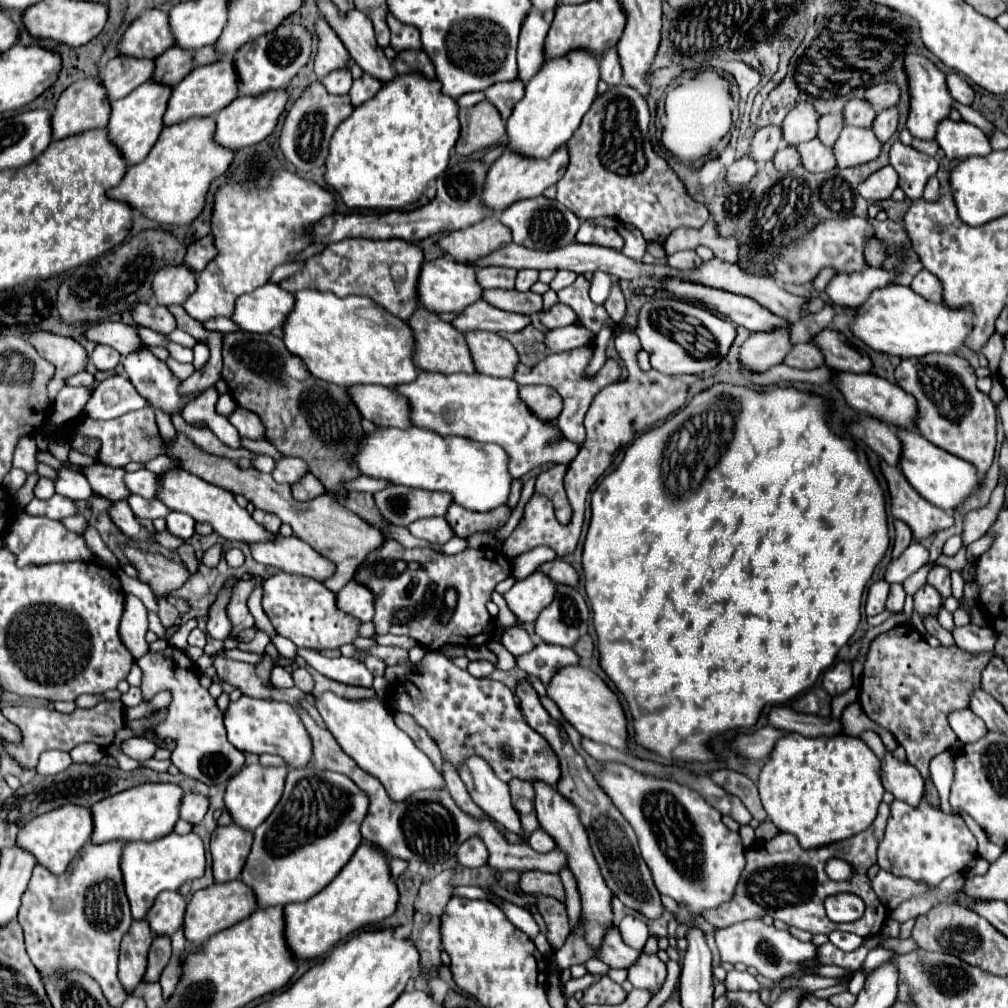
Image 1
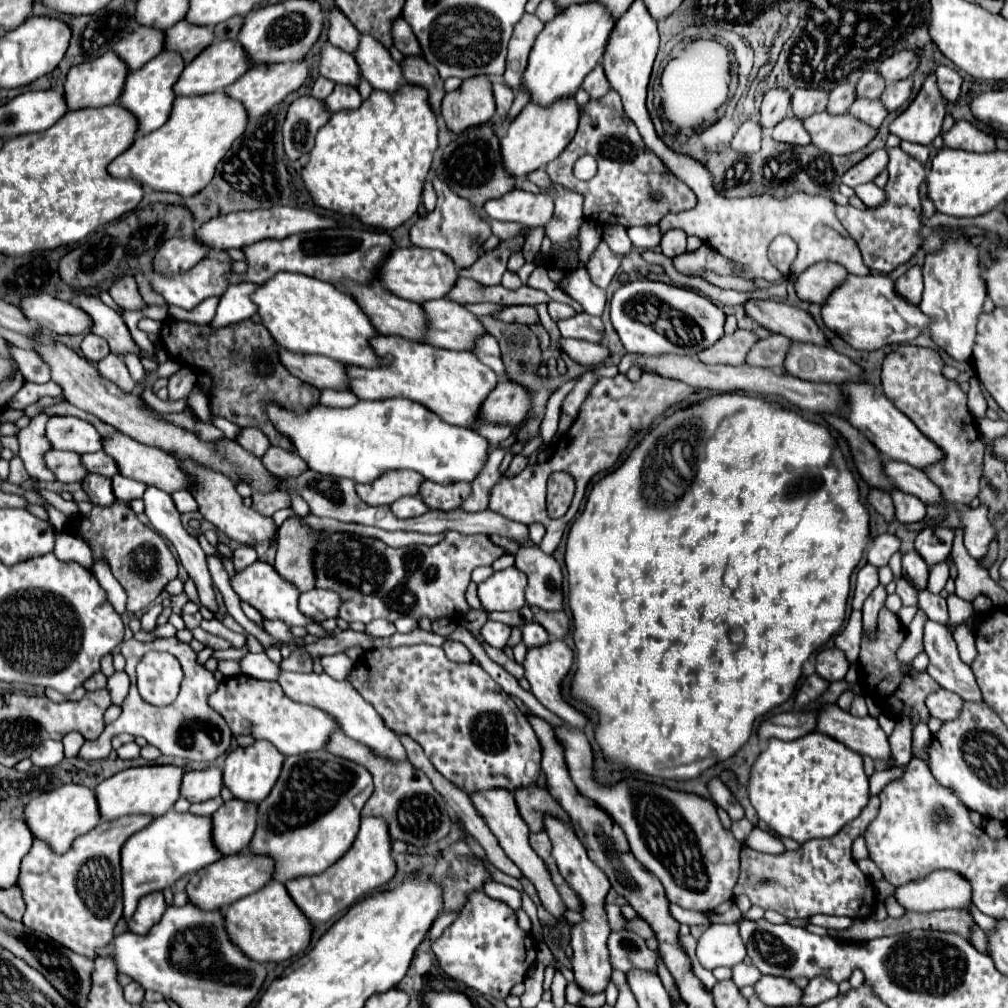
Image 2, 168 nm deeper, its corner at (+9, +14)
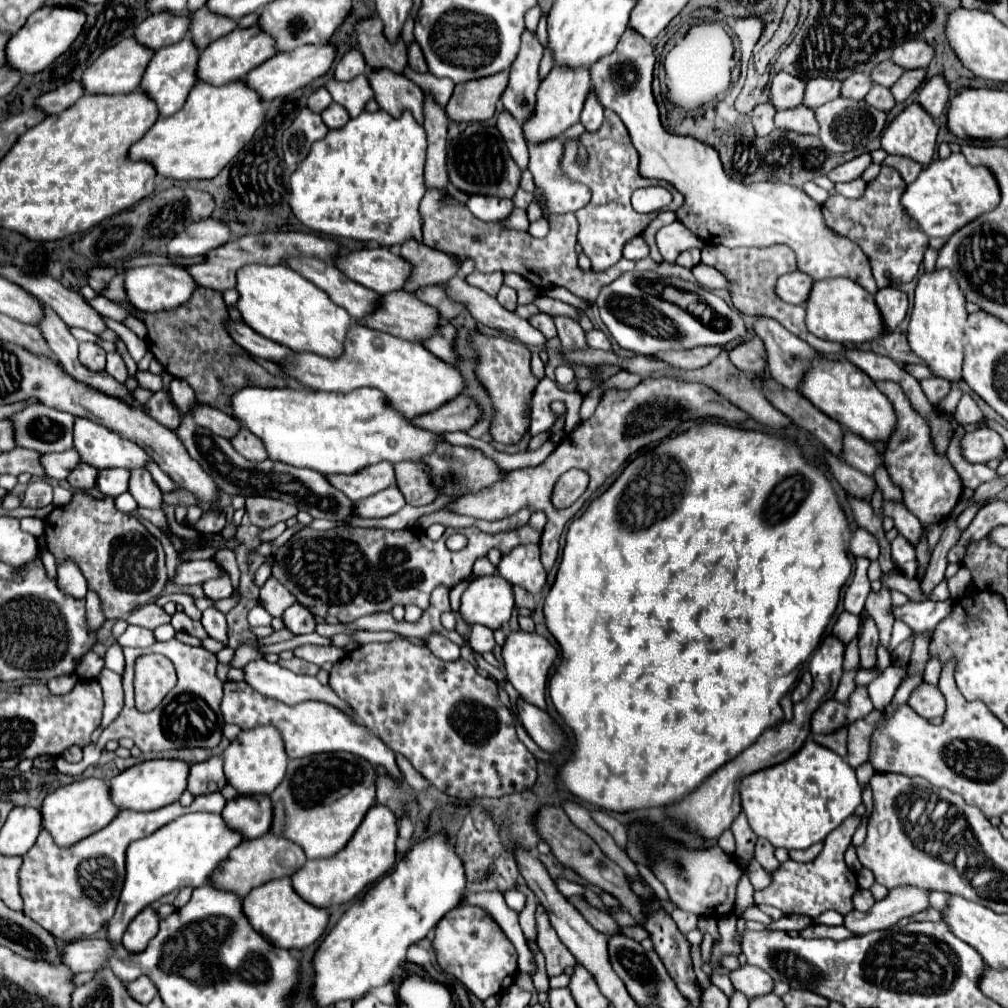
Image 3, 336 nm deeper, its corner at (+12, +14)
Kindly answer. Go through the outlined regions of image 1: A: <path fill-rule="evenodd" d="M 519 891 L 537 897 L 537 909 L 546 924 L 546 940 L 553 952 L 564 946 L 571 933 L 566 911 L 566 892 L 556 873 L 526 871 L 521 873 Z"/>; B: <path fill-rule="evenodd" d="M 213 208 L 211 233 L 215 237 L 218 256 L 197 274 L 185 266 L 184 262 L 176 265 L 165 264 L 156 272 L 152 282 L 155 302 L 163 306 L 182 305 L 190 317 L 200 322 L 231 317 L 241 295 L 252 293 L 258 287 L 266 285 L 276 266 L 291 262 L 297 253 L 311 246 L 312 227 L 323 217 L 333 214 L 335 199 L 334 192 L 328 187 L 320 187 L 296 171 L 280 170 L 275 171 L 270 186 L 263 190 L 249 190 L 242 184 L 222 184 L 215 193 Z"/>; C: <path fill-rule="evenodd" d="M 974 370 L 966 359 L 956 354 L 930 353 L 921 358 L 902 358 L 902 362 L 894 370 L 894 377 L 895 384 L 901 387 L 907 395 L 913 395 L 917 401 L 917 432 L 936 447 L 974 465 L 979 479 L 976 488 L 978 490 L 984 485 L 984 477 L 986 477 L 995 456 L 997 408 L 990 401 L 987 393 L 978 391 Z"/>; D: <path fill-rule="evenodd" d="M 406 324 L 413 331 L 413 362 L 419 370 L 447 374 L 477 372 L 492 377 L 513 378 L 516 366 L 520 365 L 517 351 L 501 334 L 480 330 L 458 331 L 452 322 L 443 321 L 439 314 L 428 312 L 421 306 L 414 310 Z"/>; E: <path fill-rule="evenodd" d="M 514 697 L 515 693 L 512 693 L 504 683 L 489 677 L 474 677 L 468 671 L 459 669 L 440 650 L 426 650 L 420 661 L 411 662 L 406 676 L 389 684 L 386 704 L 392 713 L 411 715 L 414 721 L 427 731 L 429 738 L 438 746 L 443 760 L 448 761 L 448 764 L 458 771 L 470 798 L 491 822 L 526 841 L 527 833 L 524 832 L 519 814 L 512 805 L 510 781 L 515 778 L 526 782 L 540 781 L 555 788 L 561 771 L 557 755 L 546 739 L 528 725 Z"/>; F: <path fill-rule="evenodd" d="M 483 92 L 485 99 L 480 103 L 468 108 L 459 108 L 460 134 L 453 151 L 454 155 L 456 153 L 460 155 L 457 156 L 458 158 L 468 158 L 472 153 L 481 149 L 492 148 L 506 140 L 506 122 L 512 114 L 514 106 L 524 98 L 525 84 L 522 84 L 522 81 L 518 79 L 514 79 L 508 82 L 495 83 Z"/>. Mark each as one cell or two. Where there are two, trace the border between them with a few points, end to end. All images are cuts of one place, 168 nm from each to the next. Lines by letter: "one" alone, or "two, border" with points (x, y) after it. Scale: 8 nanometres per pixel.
A: two, border (536, 896), (538, 894), (552, 896), (564, 903)
B: two, border (197, 274), (196, 288), (182, 304)
C: one
D: two, border (463, 332), (463, 338), (476, 371)
E: two, border (459, 770), (459, 767), (470, 755), (476, 754), (481, 756), (492, 770), (508, 784)
F: two, border (485, 99), (497, 110), (505, 122)

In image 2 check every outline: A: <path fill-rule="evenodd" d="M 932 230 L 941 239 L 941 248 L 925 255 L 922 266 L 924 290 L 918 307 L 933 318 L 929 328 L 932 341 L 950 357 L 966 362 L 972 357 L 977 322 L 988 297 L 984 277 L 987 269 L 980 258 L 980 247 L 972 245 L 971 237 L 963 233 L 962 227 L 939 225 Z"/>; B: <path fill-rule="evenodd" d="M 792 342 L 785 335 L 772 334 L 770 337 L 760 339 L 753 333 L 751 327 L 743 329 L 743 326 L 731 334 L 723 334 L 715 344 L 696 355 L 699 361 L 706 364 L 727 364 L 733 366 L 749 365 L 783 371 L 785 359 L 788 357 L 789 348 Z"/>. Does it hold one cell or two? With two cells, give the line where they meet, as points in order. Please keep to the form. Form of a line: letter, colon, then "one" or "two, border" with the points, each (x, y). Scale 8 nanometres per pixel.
A: one
B: two, border (760, 339), (748, 351), (745, 357), (746, 363)

